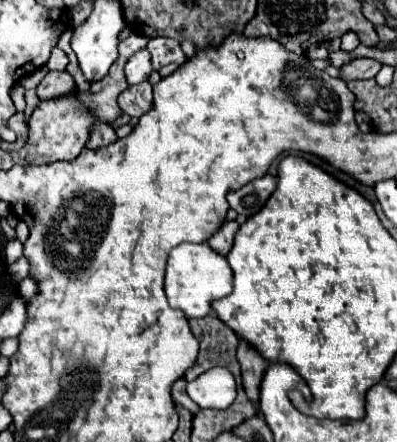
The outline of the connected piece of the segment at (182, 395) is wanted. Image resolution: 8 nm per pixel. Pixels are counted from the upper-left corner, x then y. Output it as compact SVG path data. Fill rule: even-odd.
M178 379L174 385L172 385L172 399L180 405L184 405L186 409L190 409L192 413L198 413L198 405L194 405L194 401L190 401L190 397L186 395L186 389L184 389L184 379Z

